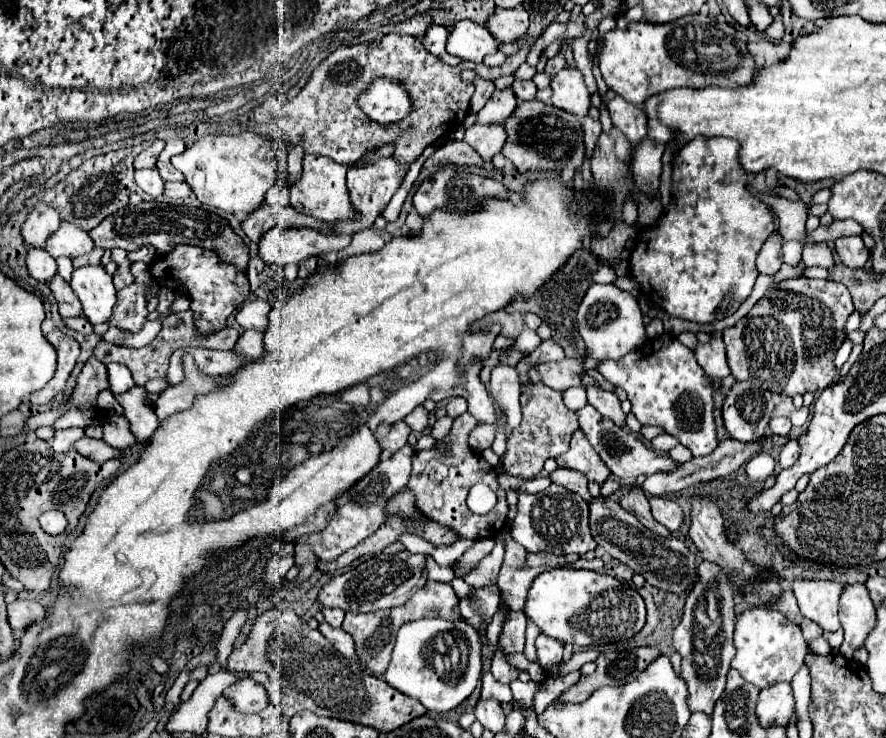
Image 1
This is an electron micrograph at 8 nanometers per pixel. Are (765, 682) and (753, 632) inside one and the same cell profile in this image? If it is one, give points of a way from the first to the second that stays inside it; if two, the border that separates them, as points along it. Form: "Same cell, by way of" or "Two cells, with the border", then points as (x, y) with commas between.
Same cell, by way of (756, 678)

